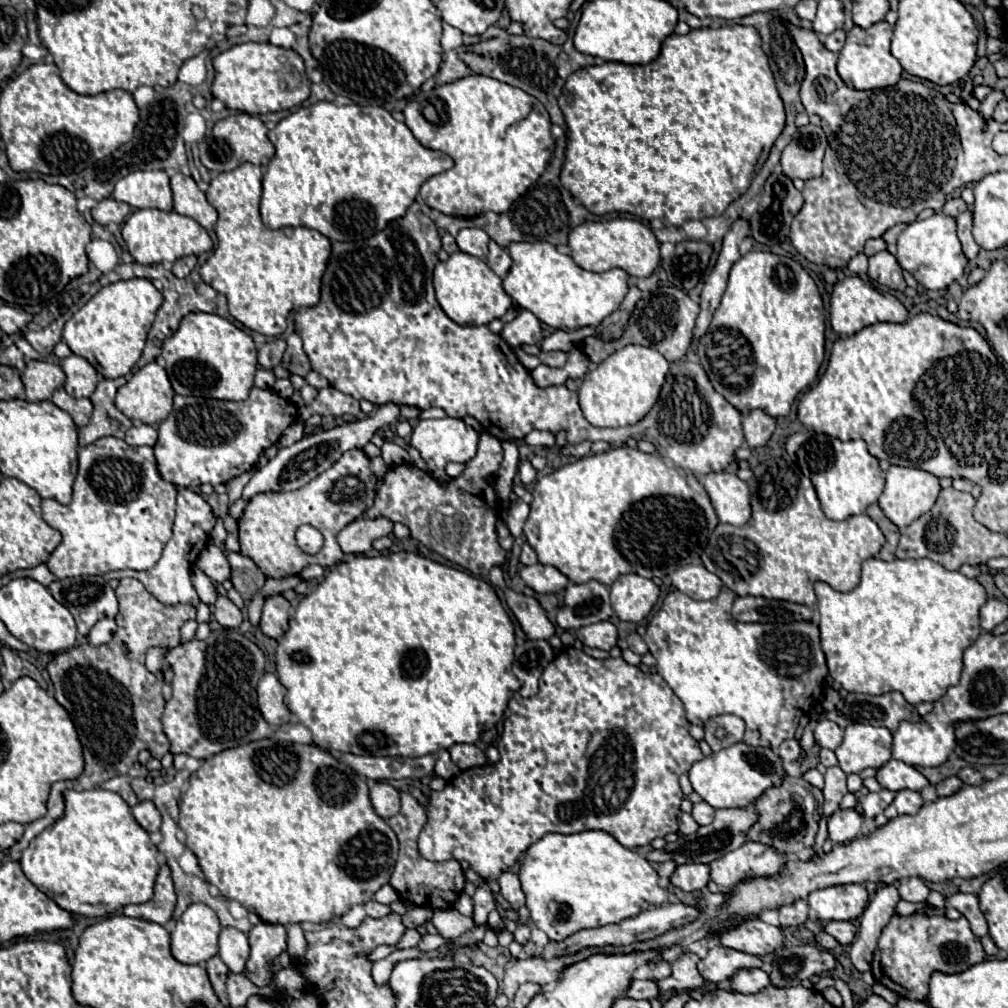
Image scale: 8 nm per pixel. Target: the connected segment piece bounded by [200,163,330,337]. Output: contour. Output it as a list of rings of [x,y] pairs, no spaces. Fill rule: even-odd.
[[[244,163],[232,171],[224,171],[224,173],[218,173],[212,181],[210,181],[210,189],[206,191],[206,197],[208,197],[208,203],[218,211],[218,221],[214,225],[214,231],[218,235],[218,247],[214,249],[214,253],[208,257],[208,261],[200,267],[200,277],[206,285],[214,287],[216,291],[220,291],[226,299],[228,299],[228,309],[230,309],[230,315],[234,319],[238,319],[242,325],[246,325],[248,329],[252,331],[258,331],[262,335],[268,335],[268,337],[278,337],[284,333],[286,329],[286,317],[292,309],[300,309],[300,307],[312,307],[320,301],[320,281],[322,281],[322,273],[326,269],[326,261],[330,257],[330,241],[328,237],[324,237],[322,233],[314,231],[314,229],[308,229],[308,227],[288,227],[282,229],[268,229],[264,223],[262,223],[262,217],[260,217],[260,195],[262,195],[262,167],[256,167],[252,163]]]

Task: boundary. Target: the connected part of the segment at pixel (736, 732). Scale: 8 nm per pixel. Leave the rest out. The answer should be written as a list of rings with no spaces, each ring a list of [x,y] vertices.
[[[726,715],[724,719],[726,719],[726,721],[724,721],[724,725],[726,725],[726,735],[724,735],[724,739],[710,743],[712,751],[730,747],[730,745],[742,741],[742,737],[744,737],[744,721],[742,721],[740,717],[736,717],[736,715]]]

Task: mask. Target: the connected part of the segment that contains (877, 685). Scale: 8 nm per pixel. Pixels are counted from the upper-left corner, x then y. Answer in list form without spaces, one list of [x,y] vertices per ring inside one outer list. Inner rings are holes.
[[[866,559],[862,565],[862,579],[858,583],[856,589],[848,591],[848,593],[840,593],[834,591],[828,583],[816,581],[814,583],[814,591],[818,597],[818,611],[820,611],[820,645],[824,649],[826,661],[828,661],[828,671],[830,675],[850,693],[870,693],[870,695],[884,695],[890,691],[900,691],[904,695],[904,699],[912,705],[922,703],[922,701],[938,701],[948,687],[956,685],[960,681],[960,673],[962,673],[962,653],[966,647],[970,647],[978,635],[980,635],[980,619],[978,619],[978,611],[980,607],[986,603],[986,591],[984,587],[976,581],[970,579],[958,571],[948,571],[942,565],[928,561],[928,559],[894,559],[894,561],[882,561],[882,559]]]

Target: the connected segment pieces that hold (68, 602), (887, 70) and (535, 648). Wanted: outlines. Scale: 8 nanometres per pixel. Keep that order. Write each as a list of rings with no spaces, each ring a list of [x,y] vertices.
[[[88,575],[62,581],[56,579],[48,589],[52,597],[74,615],[80,635],[88,635],[96,621],[118,613],[114,589],[106,583],[104,577]]]
[[[878,21],[868,29],[862,27],[852,27],[846,33],[846,45],[840,51],[838,57],[838,75],[842,77],[842,81],[848,87],[854,89],[882,89],[882,87],[890,87],[896,85],[900,75],[902,75],[902,67],[898,63],[898,59],[890,53],[890,39],[892,39],[892,31],[894,27],[886,21]]]
[[[524,639],[516,645],[516,659],[512,665],[512,673],[520,679],[520,695],[534,697],[538,693],[538,679],[548,663],[554,659],[554,651],[548,641],[530,641]]]

